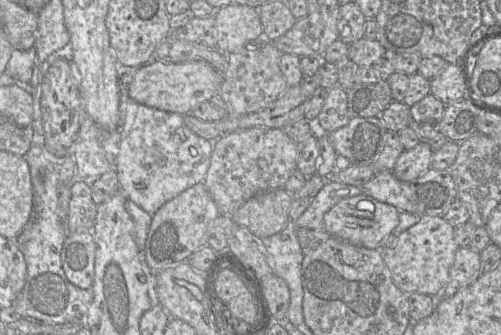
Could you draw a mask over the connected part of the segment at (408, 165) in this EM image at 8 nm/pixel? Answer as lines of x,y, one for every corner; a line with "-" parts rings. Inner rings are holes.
421,141
410,150
404,150
392,170
395,177
404,182
412,182
431,168
434,151
426,141

